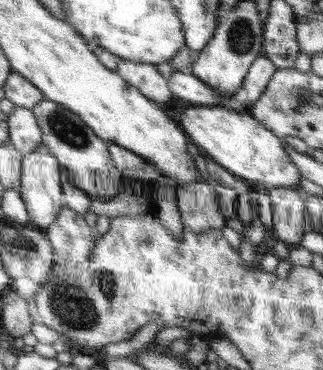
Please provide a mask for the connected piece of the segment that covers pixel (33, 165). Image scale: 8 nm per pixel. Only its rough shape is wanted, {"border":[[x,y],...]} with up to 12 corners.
{"border":[[44,143],[22,157],[18,186],[29,223],[65,206],[61,166]]}

